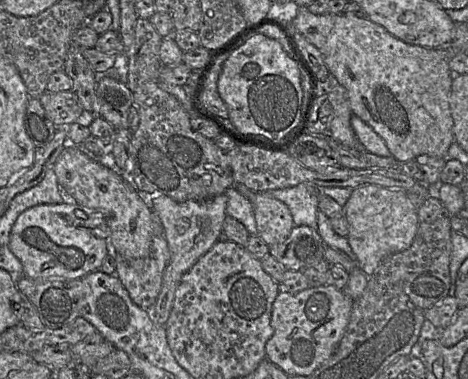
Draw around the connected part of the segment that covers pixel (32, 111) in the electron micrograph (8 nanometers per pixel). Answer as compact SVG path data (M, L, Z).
M29 98L25 114L25 129L36 149L49 144L57 131L40 99Z

